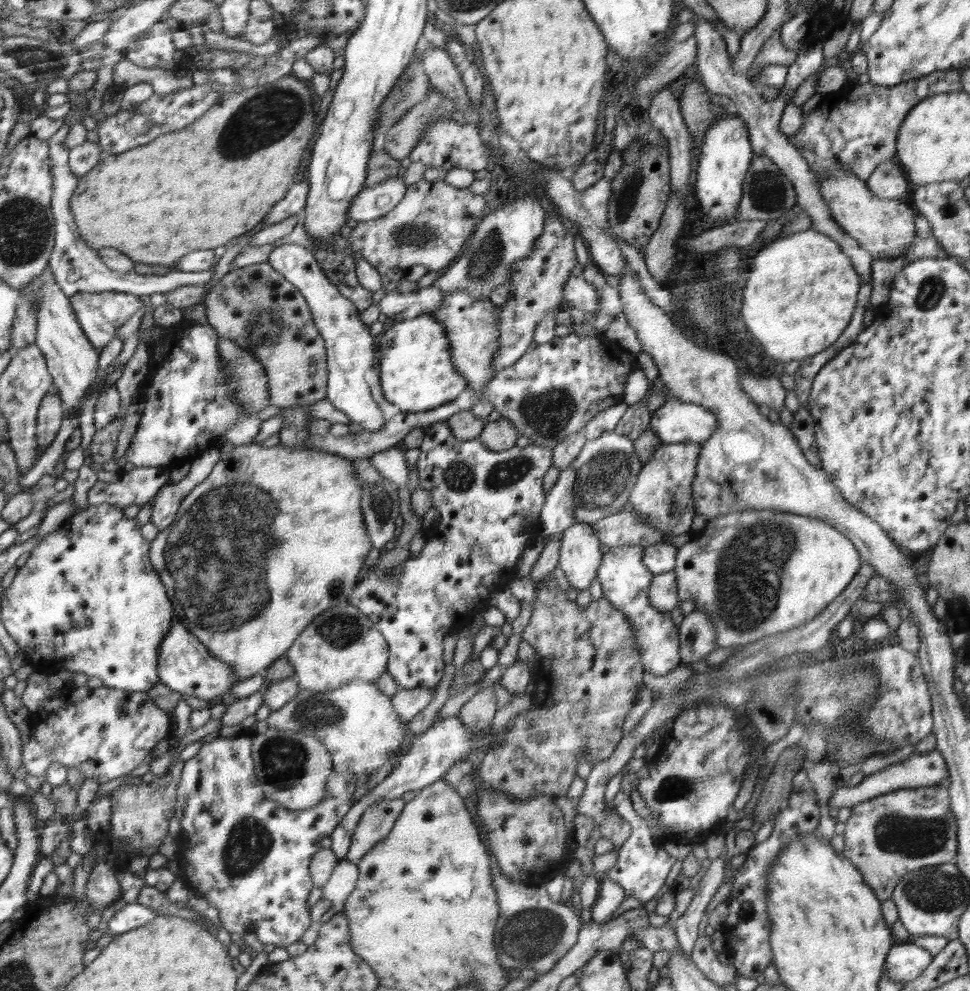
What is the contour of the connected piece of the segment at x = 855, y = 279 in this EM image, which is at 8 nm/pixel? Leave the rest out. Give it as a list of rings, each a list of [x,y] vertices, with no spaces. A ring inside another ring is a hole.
[[[813,229],[778,238],[759,252],[747,275],[750,277],[742,291],[743,303],[739,306],[744,324],[748,332],[758,338],[765,354],[784,363],[804,361],[838,340],[852,318],[861,285],[859,274],[838,243]]]

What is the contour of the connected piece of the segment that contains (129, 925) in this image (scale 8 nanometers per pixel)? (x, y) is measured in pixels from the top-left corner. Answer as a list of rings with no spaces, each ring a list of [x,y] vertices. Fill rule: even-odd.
[[[138,901],[126,903],[121,910],[118,910],[111,920],[107,922],[107,934],[115,937],[144,926],[156,915],[164,915],[159,910],[148,908]]]

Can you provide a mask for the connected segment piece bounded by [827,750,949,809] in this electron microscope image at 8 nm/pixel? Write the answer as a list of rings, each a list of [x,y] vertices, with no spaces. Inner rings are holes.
[[[936,750],[916,755],[906,759],[903,763],[892,764],[885,769],[880,769],[873,774],[866,775],[863,780],[856,786],[831,787],[827,797],[830,799],[829,806],[842,809],[842,807],[852,809],[858,804],[886,794],[886,792],[898,789],[915,789],[918,787],[927,787],[930,785],[940,784],[940,780],[949,778],[947,764],[943,756]]]

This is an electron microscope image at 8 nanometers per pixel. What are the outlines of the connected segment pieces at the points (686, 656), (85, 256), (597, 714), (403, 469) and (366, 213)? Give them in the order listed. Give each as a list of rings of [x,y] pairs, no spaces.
[[[699,608],[683,618],[678,632],[679,655],[684,664],[706,660],[707,654],[718,647],[710,616]]]
[[[63,125],[58,131],[49,138],[49,150],[52,153],[52,173],[54,178],[54,192],[52,200],[52,212],[54,220],[57,221],[57,247],[54,248],[52,259],[49,261],[50,270],[53,272],[56,284],[61,285],[62,292],[66,296],[71,297],[79,292],[125,292],[134,296],[151,295],[156,292],[167,293],[175,288],[180,288],[184,285],[206,285],[212,280],[214,269],[203,270],[202,272],[182,272],[174,269],[166,274],[158,275],[143,275],[134,271],[121,273],[112,269],[108,269],[102,259],[96,256],[96,252],[92,248],[88,248],[82,242],[81,236],[76,230],[74,224],[74,216],[70,212],[70,197],[76,190],[78,178],[69,167],[69,148],[65,145],[69,126]]]
[[[544,576],[536,586],[538,595],[535,596],[529,623],[522,631],[522,638],[534,647],[535,652],[539,656],[536,673],[533,678],[534,689],[532,689],[531,708],[528,712],[519,714],[514,717],[514,720],[510,720],[503,733],[504,737],[502,740],[499,740],[497,744],[493,744],[494,747],[486,754],[481,755],[481,765],[478,770],[479,776],[485,784],[493,787],[502,794],[506,794],[508,800],[516,800],[516,802],[526,802],[526,800],[530,800],[530,798],[534,799],[536,796],[554,796],[555,799],[566,796],[568,787],[576,776],[579,752],[584,754],[584,758],[586,758],[590,764],[608,759],[624,738],[626,715],[636,706],[638,692],[640,692],[640,688],[644,686],[642,680],[644,680],[645,669],[644,665],[640,663],[637,645],[633,642],[633,624],[629,621],[629,617],[627,617],[624,612],[620,612],[617,608],[614,608],[613,605],[610,604],[610,601],[606,600],[604,597],[593,600],[586,611],[582,612],[578,608],[576,601],[570,601],[558,588],[543,587],[545,582],[547,582],[547,576]]]
[[[394,446],[388,450],[375,452],[370,456],[370,463],[382,476],[397,484],[398,488],[403,488],[403,486],[409,488],[408,474],[411,471],[404,454],[405,449],[403,447]]]
[[[399,177],[366,188],[350,203],[350,219],[355,222],[372,221],[391,212],[406,195],[407,186]]]

